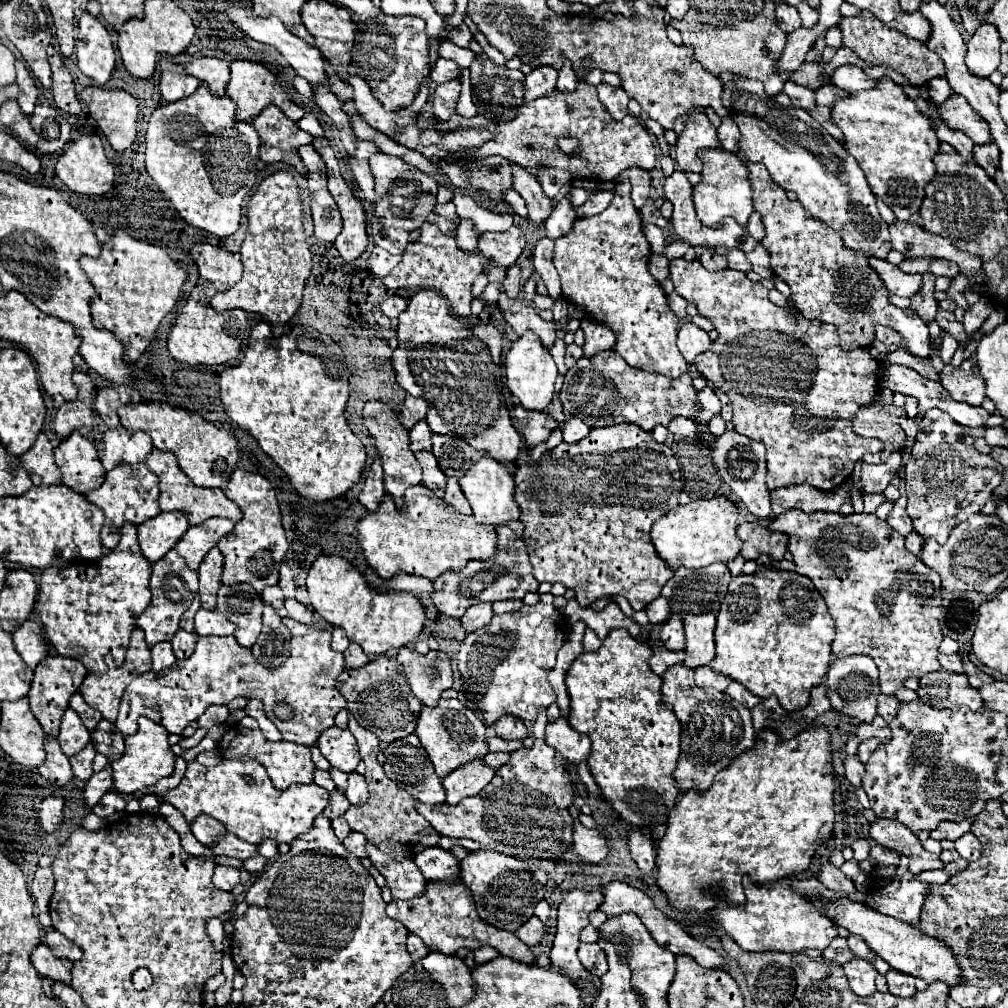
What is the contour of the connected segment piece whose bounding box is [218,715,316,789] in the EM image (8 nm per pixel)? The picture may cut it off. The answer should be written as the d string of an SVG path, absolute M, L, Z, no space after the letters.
M248 715L242 721L238 721L230 731L224 733L224 737L218 743L218 751L222 751L222 755L226 759L228 757L250 757L250 759L260 761L266 767L274 787L278 787L278 789L286 789L294 783L312 783L314 781L316 765L310 759L310 749L296 745L296 743L290 743L290 741L284 741L284 739L276 741L276 743L268 741L264 737L264 733L260 731L258 723Z

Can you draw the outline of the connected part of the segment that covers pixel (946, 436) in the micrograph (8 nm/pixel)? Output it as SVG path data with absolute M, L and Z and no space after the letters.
M930 409L918 421L918 437L912 451L922 451L922 455L908 455L904 461L904 481L908 495L908 515L914 529L924 539L936 539L946 543L950 531L966 521L970 515L978 513L992 491L1002 481L1002 465L990 455L976 451L974 437L964 431L954 419L944 417L940 409Z

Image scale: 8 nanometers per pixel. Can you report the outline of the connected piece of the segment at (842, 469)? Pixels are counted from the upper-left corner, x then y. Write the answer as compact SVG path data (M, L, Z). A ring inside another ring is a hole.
M672 259L670 261L670 279L674 283L674 289L676 293L680 293L686 301L692 301L698 305L698 313L708 317L714 325L714 329L718 331L718 339L712 343L712 347L698 355L694 359L694 365L698 369L698 373L702 377L706 377L710 383L714 383L714 387L722 389L728 397L730 397L730 403L734 407L734 417L732 417L732 423L734 423L734 429L742 435L748 435L750 439L756 439L756 441L762 441L768 449L766 453L766 461L768 461L768 475L766 475L766 483L768 483L768 489L778 489L778 487L786 487L786 485L798 485L798 483L808 483L816 489L834 489L838 485L842 485L848 475L852 473L854 465L866 455L866 453L878 453L882 451L882 441L878 439L868 439L868 437L862 437L862 435L856 435L852 431L852 419L854 415L858 413L860 407L864 407L866 403L872 403L874 401L874 395L876 391L880 389L880 379L878 379L878 369L880 369L880 363L870 355L870 349L868 347L858 347L854 351L842 351L840 345L838 345L838 333L836 329L830 325L830 323L820 323L820 321L806 321L796 309L786 309L786 307L780 307L780 305L774 305L770 299L768 299L768 289L762 285L762 283L752 283L744 273L740 271L734 271L734 269L724 269L724 271L706 271L700 261L686 261L686 259ZM798 417L816 417L816 419L822 419L826 421L826 425L818 425L818 427L828 427L826 431L808 431L810 427L808 425L796 425L796 419Z

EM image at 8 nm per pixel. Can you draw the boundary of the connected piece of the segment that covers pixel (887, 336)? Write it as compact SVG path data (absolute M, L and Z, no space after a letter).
M876 325L876 333L874 333L874 335L876 335L876 339L878 339L878 341L882 341L882 343L886 343L886 345L896 343L898 347L906 349L906 345L902 343L902 337L900 337L892 327L882 327L882 325L878 327L878 325Z

